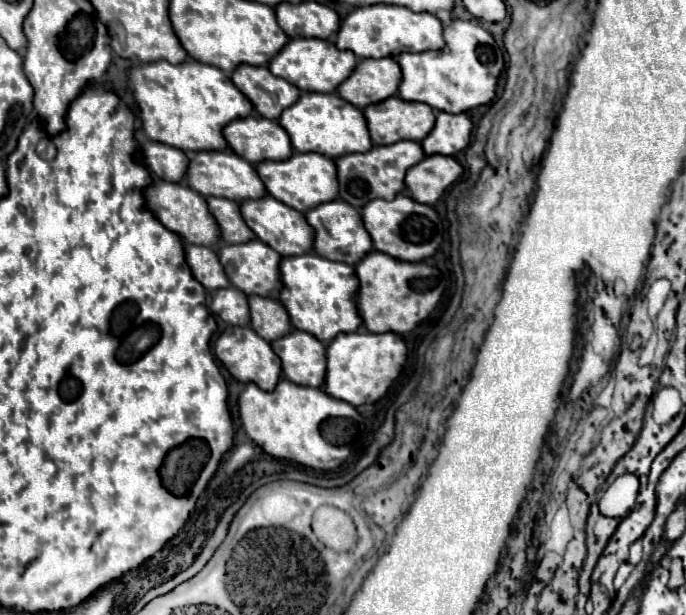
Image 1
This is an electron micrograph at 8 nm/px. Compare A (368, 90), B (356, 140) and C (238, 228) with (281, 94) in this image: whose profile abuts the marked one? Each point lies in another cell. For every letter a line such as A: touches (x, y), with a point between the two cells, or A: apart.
A: apart
B: touches (289, 105)
C: apart

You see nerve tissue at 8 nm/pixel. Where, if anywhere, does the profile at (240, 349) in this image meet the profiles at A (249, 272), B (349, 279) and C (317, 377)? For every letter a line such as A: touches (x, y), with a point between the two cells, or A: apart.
A: apart
B: apart
C: touches (279, 358)

